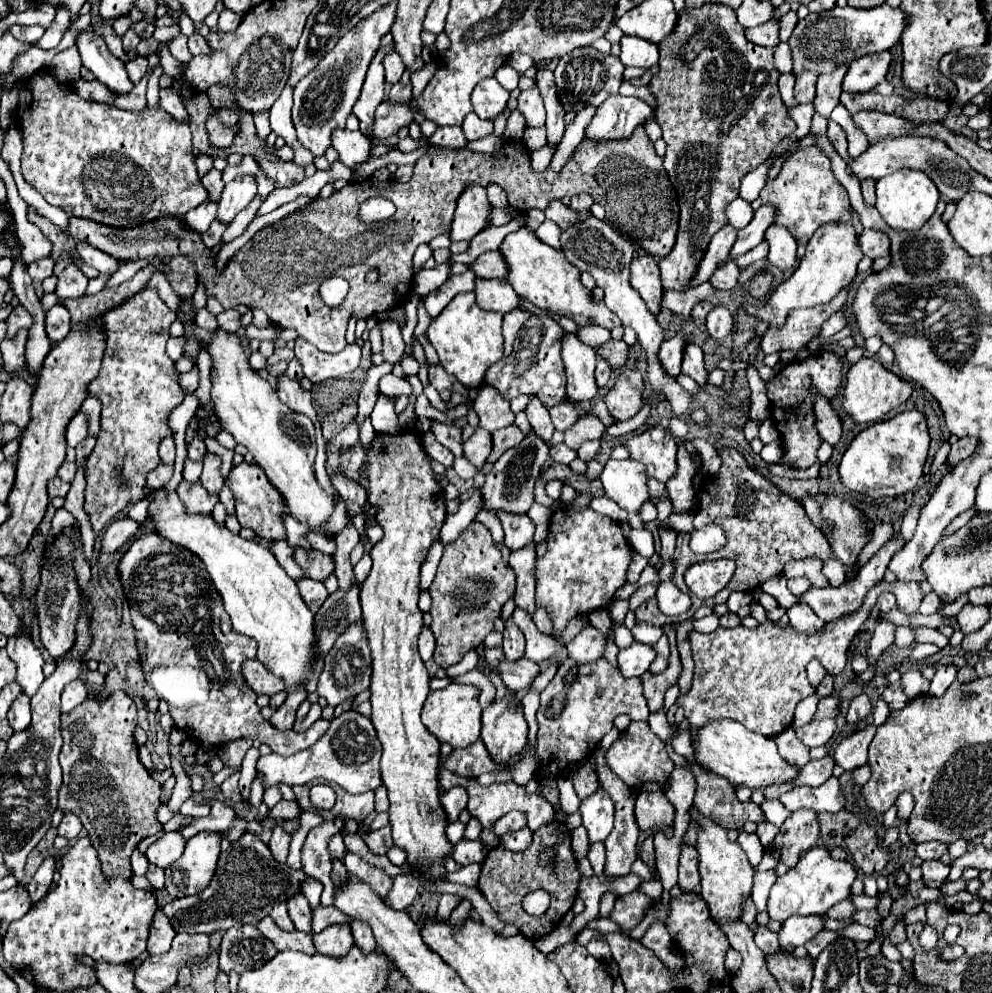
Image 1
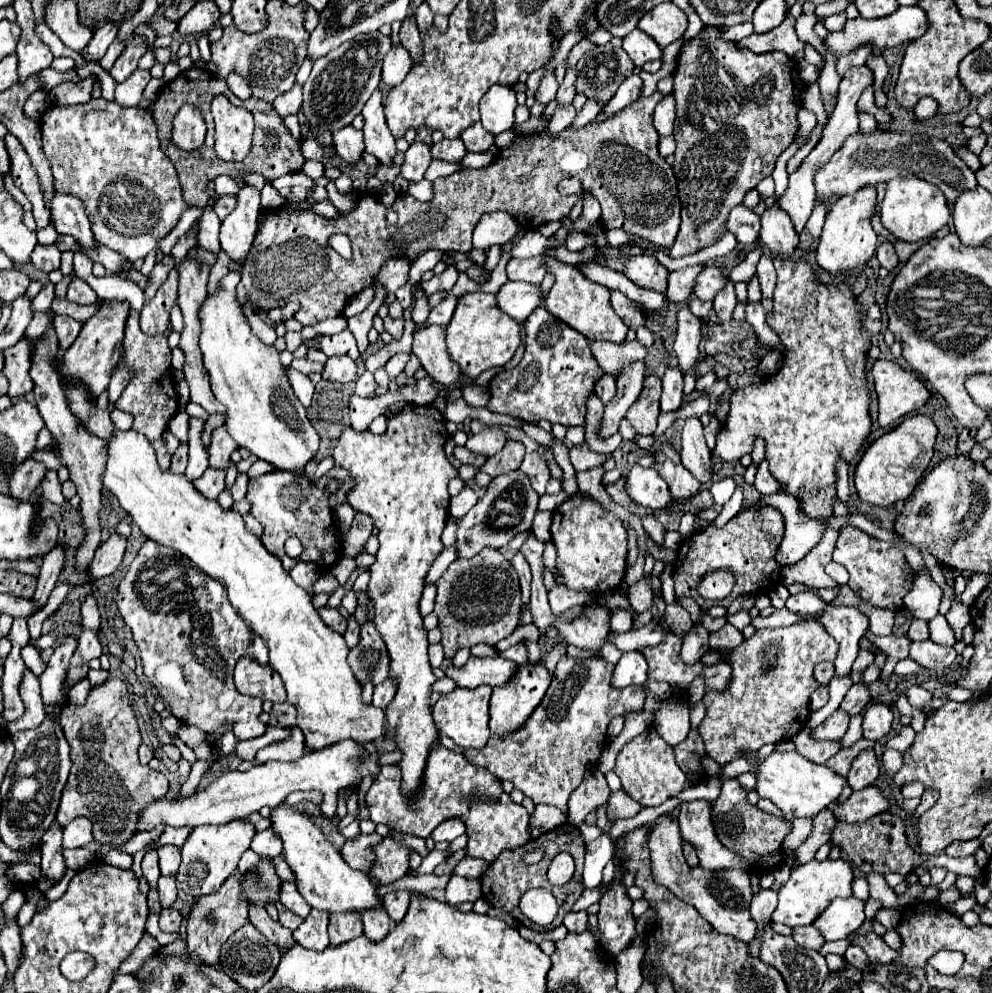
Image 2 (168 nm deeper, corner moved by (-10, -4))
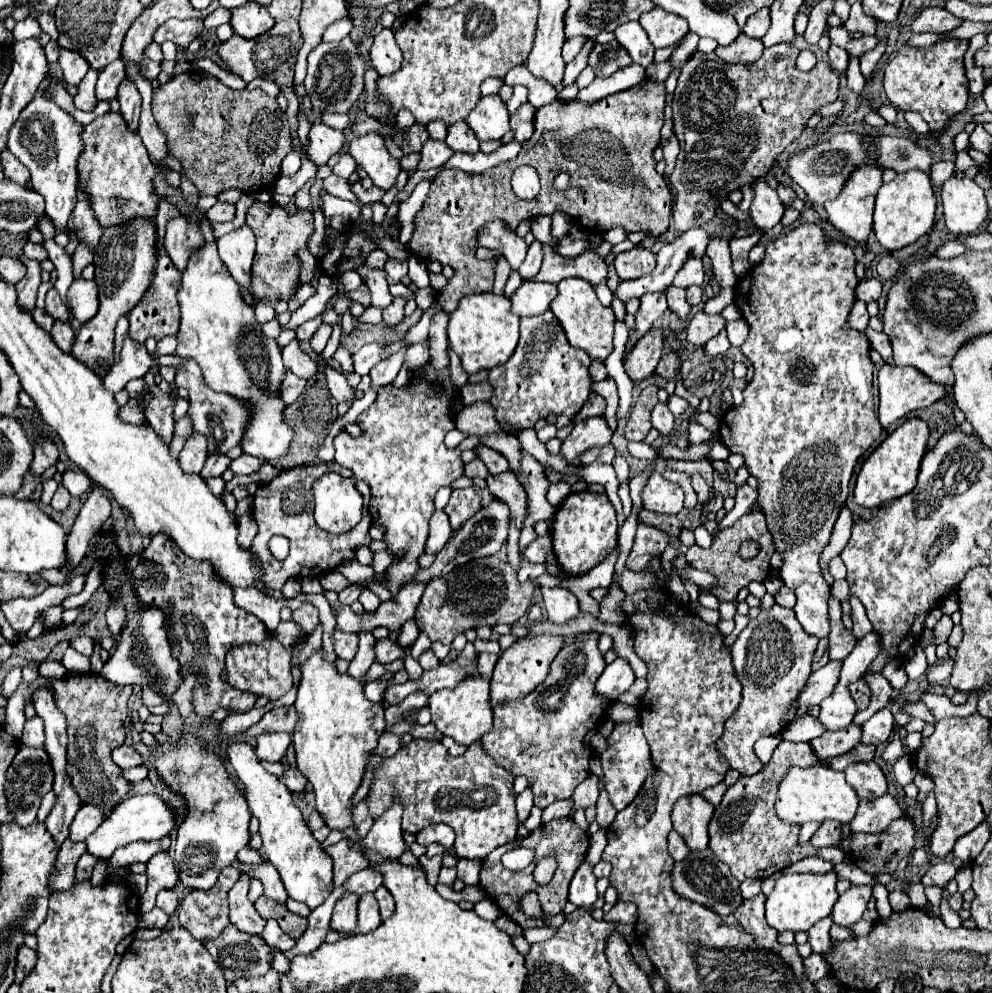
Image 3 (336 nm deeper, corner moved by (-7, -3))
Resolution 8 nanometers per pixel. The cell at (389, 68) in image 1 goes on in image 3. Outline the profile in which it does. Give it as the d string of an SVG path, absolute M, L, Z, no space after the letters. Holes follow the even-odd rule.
M384 28L374 38L370 54L372 54L372 62L374 62L374 66L376 66L376 70L378 70L380 76L394 74L396 68L400 68L402 54L400 54L400 48L396 46L394 32L390 28Z

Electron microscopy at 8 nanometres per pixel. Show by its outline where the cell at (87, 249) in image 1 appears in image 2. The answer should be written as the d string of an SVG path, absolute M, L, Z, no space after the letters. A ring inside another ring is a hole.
M55 193L55 199L51 201L51 217L59 235L75 237L85 249L93 249L97 245L83 203L77 197Z

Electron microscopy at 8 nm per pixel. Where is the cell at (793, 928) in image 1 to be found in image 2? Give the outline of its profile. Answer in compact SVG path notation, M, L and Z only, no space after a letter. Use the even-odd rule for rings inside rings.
M857 897L835 899L815 921L813 925L823 935L825 941L847 939L849 933L861 927L863 917L863 901Z

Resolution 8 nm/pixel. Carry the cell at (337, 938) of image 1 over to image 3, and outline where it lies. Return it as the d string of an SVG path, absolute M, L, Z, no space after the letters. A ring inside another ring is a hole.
M346 892L334 906L332 912L332 930L338 932L354 932L356 928L356 910L358 910L358 896Z

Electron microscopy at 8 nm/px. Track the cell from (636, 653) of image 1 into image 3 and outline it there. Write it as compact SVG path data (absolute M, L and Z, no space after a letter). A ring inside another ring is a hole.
M616 658L612 664L596 680L596 694L606 696L608 700L616 700L624 690L628 690L634 682L634 672L624 658Z

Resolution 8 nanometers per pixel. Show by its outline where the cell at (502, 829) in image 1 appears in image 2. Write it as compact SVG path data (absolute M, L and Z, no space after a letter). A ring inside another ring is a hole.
M537 805L529 819L529 831L539 827L539 829L543 829L543 833L547 833L547 831L553 831L555 827L559 827L563 821L565 821L565 815L557 807Z

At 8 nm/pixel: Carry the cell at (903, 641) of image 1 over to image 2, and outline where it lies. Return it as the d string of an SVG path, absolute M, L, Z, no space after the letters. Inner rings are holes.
M931 639L911 643L911 659L915 659L925 669L943 669L957 659L957 651L949 645L939 645Z

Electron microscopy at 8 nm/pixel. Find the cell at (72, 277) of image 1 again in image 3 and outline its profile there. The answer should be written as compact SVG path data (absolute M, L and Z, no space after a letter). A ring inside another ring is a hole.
M76 278L68 290L68 302L72 306L72 316L86 324L98 312L98 288L94 280Z

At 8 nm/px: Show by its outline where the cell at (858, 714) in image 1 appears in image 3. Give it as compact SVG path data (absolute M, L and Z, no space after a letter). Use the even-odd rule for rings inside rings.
M888 704L884 710L876 712L866 724L862 724L862 742L874 746L884 744L892 734L892 726L894 726L894 718Z

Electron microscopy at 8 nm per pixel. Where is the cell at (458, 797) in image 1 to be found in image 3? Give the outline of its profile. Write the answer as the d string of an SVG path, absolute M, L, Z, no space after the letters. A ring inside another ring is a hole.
M432 824L424 830L420 830L416 834L416 842L420 846L428 846L428 844L442 844L446 850L452 850L452 844L454 844L454 834L452 834L452 828L450 826L444 826L444 824Z

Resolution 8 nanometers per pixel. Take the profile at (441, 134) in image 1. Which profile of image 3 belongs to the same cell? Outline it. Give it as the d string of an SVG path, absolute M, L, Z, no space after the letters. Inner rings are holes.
M426 140L420 152L420 162L418 162L418 170L430 170L430 168L438 168L442 164L446 164L446 160L452 156L454 152L448 150L448 146L444 146L444 142L438 140Z

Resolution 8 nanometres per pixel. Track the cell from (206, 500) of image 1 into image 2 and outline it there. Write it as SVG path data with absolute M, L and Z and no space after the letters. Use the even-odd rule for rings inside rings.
M207 469L201 479L193 481L195 489L207 497L207 499L217 499L217 495L225 489L225 471L215 471L215 469Z

